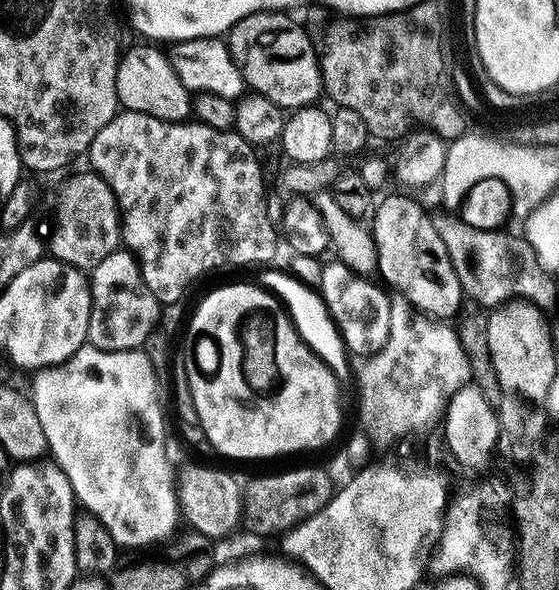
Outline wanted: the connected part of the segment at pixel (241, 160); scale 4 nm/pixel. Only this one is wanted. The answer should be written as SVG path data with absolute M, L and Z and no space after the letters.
M133 110L117 112L110 120L110 124L106 124L106 128L102 128L98 136L94 136L92 147L86 155L87 161L92 161L91 169L100 175L100 179L112 189L112 195L116 198L123 245L136 258L146 288L150 288L150 292L154 292L154 296L162 304L178 301L195 278L200 278L211 270L220 270L223 266L248 266L251 262L268 264L276 254L276 230L272 227L272 218L268 215L268 202L264 199L264 174L260 171L259 160L256 159L257 151L245 138L237 134L235 129L219 130L199 120L188 121L155 118Z

